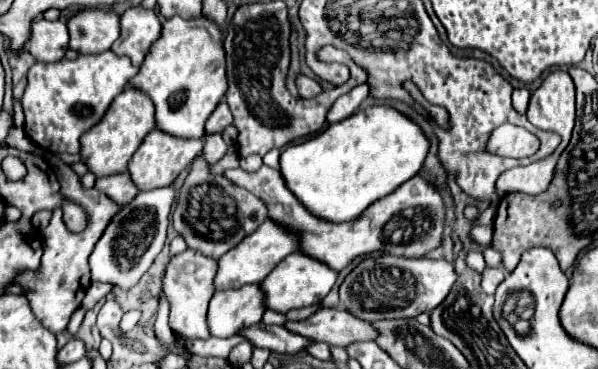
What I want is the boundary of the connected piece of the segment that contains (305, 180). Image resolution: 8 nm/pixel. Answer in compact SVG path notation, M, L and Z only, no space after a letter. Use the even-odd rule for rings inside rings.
M374 105L344 121L330 123L316 137L288 145L280 153L280 173L302 205L324 221L352 221L368 205L412 179L426 157L428 139L396 109Z

